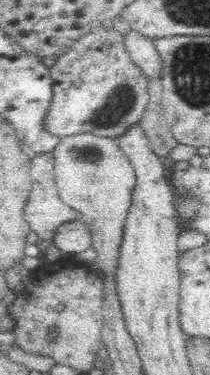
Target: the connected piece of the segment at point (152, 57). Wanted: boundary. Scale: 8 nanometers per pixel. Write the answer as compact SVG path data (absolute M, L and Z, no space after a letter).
M130 30L125 36L124 45L134 65L138 66L147 77L160 79L162 62L151 39L135 30Z

